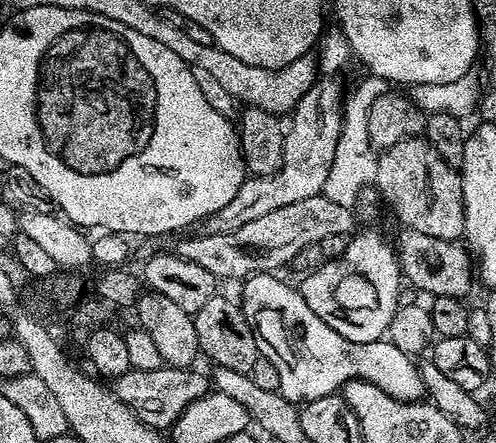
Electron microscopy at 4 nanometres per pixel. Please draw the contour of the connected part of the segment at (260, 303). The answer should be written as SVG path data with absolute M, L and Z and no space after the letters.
M271 273L250 276L242 284L244 287L241 306L243 315L249 321L256 339L259 340L260 356L268 358L277 369L280 377L279 394L285 396L290 403L306 405L326 395L334 395L342 392L345 384L354 379L364 379L377 385L377 389L389 393L389 397L397 397L397 401L417 403L424 398L422 379L416 360L412 356L401 353L401 349L394 347L390 341L355 344L346 340L309 309L299 289L294 286L291 288L289 284L275 278L279 277Z

